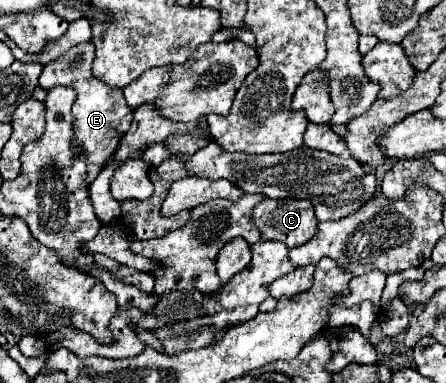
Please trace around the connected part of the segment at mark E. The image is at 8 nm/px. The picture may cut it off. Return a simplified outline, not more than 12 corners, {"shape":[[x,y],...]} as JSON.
{"shape":[[82,43],[48,63],[44,89],[72,87],[76,145],[92,183],[130,129],[132,109],[92,75]]}

